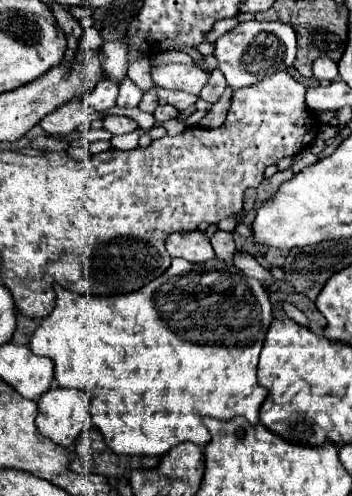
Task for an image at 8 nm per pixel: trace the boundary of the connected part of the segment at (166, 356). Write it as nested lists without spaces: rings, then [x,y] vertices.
[[[172,259],[172,265],[168,271],[160,277],[142,287],[140,291],[128,293],[128,295],[116,295],[116,297],[90,297],[90,295],[78,295],[72,291],[62,289],[60,285],[56,289],[56,307],[54,311],[42,321],[42,325],[36,329],[36,333],[30,339],[30,349],[36,355],[50,357],[54,361],[54,379],[58,381],[60,387],[76,387],[82,389],[90,395],[92,401],[92,422],[94,427],[102,433],[106,445],[116,453],[116,455],[148,455],[148,457],[162,457],[168,453],[168,449],[192,441],[200,447],[210,443],[210,433],[202,423],[202,417],[216,417],[220,421],[234,419],[236,415],[242,415],[248,419],[250,425],[258,423],[258,411],[260,405],[266,399],[266,389],[258,385],[256,381],[256,365],[258,365],[258,355],[266,337],[266,331],[272,323],[272,305],[268,299],[268,293],[264,291],[262,283],[258,279],[246,277],[240,269],[236,269],[230,261],[222,259],[210,259],[206,263],[190,263],[184,259]]]

